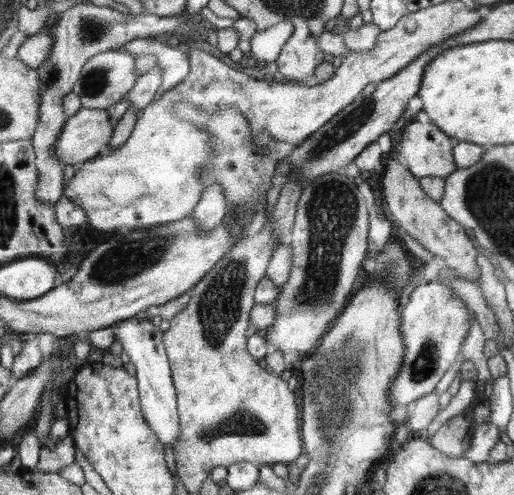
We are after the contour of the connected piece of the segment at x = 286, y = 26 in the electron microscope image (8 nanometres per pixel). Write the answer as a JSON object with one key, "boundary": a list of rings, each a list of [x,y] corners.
{"boundary":[[[281,21],[263,31],[255,31],[251,37],[250,51],[255,59],[267,63],[276,62],[284,44],[294,31],[294,26],[289,21]]]}

